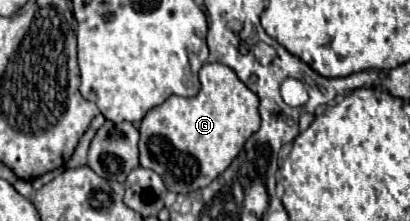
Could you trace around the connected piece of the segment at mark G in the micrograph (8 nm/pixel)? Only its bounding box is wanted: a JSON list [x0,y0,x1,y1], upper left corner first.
[139,64,261,194]

